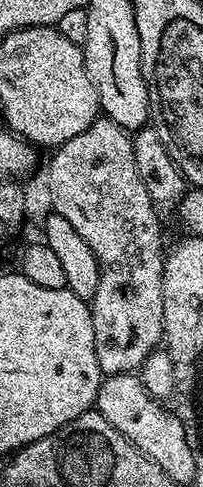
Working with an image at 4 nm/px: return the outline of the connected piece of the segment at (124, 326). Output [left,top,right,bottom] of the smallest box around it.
[47,116,165,375]

